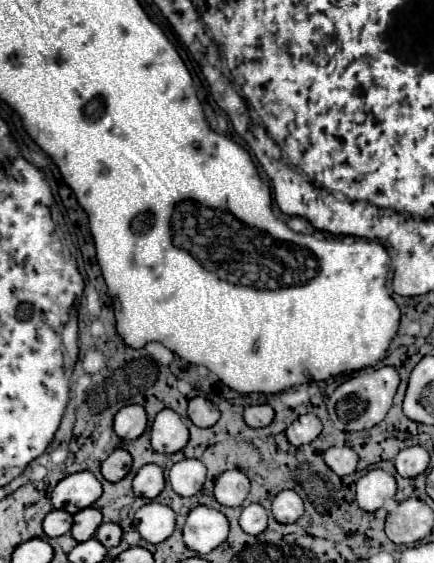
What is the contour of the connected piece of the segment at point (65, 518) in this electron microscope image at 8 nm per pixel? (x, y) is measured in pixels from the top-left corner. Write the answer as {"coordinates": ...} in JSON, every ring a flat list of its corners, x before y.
{"coordinates":[[53,510,43,520,43,530,49,538,59,538,59,536,67,534,71,530,71,526,73,526,73,516,63,510]]}

